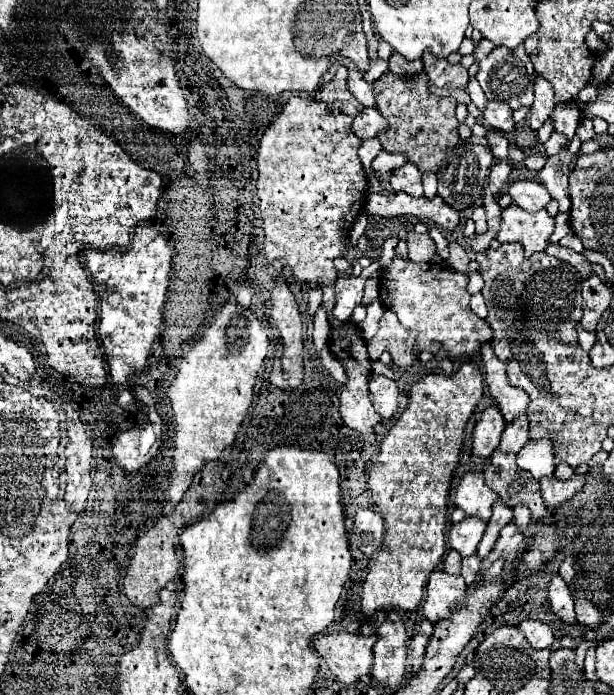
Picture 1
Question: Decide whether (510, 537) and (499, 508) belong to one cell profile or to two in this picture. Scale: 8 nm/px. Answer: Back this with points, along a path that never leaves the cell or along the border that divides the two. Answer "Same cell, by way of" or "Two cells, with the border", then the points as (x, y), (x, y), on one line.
Two cells, with the border (482, 560), (493, 550), (503, 527), (512, 522)

